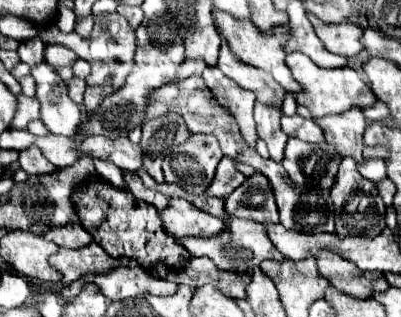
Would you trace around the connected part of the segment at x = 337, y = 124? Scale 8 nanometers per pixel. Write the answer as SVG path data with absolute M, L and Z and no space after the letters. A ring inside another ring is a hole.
M352 107L342 115L326 115L316 123L322 127L326 143L332 145L340 157L352 157L356 161L362 161L362 135L368 121L360 107Z

